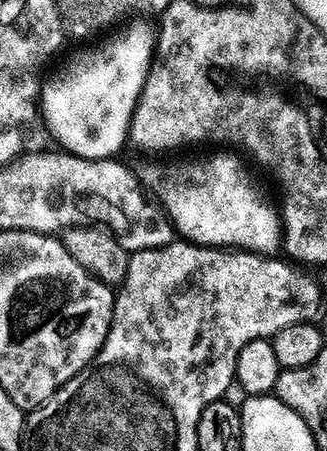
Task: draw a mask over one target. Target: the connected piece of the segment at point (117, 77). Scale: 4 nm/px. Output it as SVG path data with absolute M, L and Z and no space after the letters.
M137 22L134 26L129 26L122 32L118 38L113 38L110 42L105 42L102 46L97 46L94 50L81 50L73 59L69 62L69 67L66 68L62 74L57 74L49 83L45 86L39 94L39 110L43 115L43 122L49 125L49 130L62 142L64 149L70 154L78 154L80 158L86 158L87 160L103 160L104 158L113 160L118 157L117 154L124 148L125 142L127 146L127 139L129 138L129 126L133 123L133 113L137 110L137 102L141 98L141 93L145 87L145 81L149 75L149 69L153 66L153 59L155 57L155 51L157 49L157 34L145 22Z

